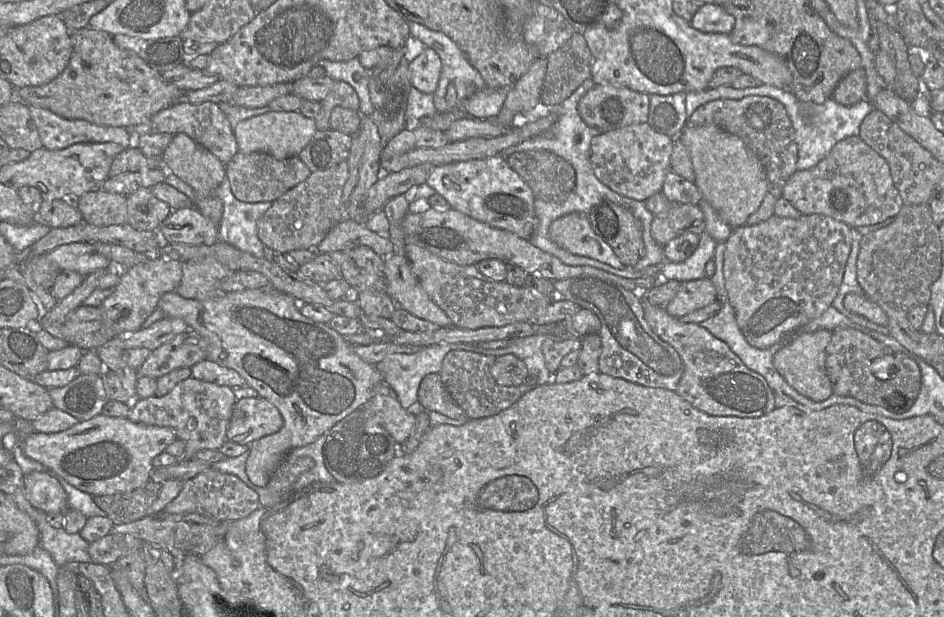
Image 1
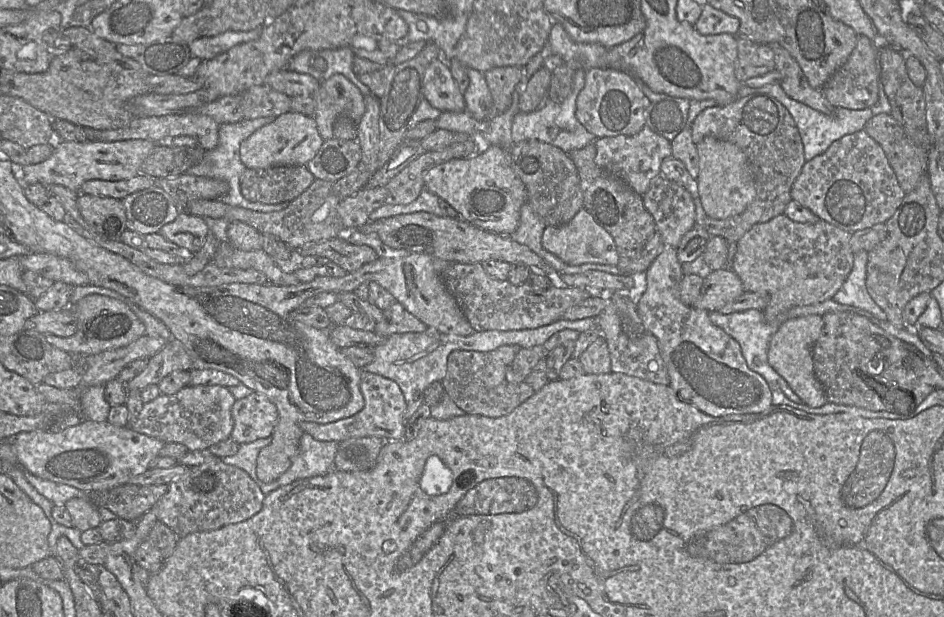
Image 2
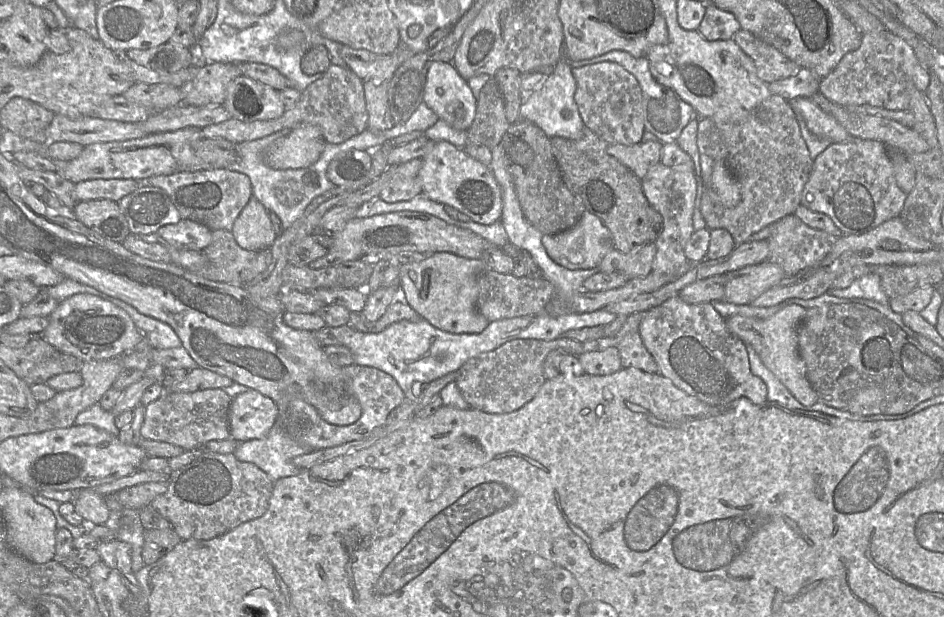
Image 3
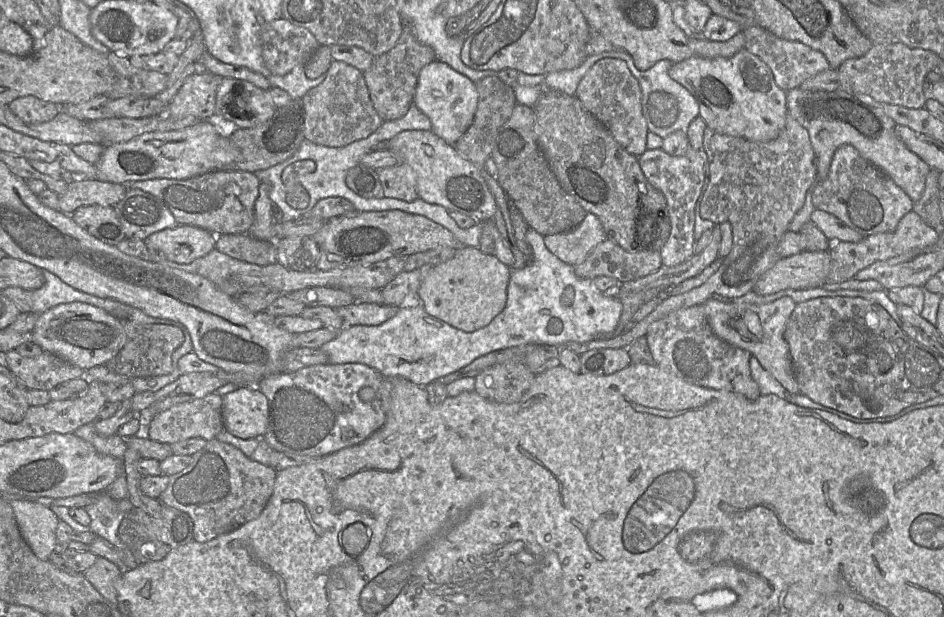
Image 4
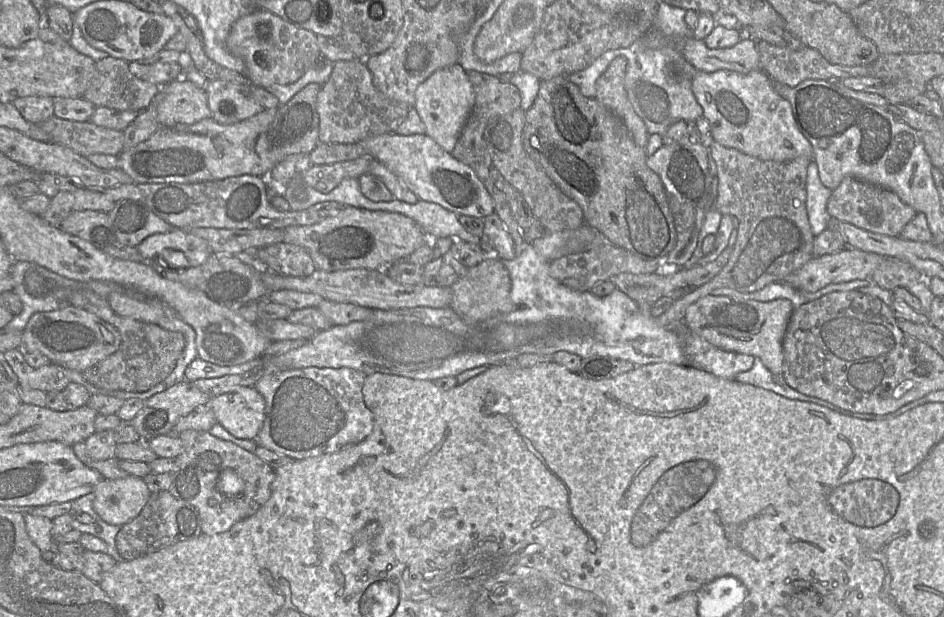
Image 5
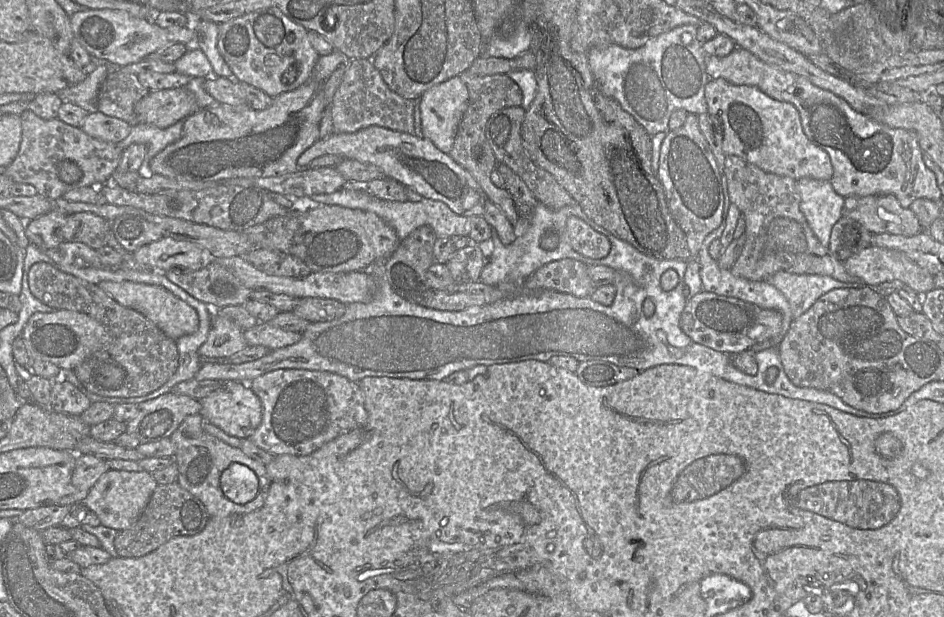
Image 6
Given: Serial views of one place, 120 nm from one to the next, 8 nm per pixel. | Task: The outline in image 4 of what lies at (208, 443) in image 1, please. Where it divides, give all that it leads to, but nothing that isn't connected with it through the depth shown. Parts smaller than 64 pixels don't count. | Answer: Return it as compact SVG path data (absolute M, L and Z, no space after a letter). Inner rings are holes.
M213 392L199 399L176 404L158 413L149 422L145 436L160 443L172 444L190 438L203 438L210 441L222 430L224 430L222 396Z

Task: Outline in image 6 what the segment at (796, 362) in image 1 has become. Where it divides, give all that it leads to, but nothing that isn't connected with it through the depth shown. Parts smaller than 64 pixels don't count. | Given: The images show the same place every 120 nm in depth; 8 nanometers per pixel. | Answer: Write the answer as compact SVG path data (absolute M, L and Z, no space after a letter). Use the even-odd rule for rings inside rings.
M702 290L688 298L680 317L680 327L696 343L718 352L736 354L755 344L773 341L781 331L782 319L777 310L762 309L735 297Z

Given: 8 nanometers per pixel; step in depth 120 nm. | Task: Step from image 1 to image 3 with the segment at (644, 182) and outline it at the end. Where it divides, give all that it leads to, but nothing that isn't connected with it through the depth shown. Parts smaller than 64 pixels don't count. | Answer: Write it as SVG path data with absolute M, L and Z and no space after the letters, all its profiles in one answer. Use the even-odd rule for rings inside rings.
M659 140L634 145L610 144L607 152L643 179L649 168L660 162L663 143Z

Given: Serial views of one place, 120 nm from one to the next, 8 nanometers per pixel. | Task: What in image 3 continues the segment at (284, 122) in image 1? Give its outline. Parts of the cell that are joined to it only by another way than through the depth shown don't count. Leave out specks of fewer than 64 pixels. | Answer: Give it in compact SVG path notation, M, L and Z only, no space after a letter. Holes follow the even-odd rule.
M302 124L268 145L262 159L273 169L306 168L319 159L325 143L318 126Z

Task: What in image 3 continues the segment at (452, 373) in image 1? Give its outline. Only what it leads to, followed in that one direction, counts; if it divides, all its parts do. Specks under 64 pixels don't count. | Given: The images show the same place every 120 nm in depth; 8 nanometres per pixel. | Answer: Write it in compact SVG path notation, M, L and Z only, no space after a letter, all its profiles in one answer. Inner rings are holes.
M642 312L631 314L628 321L614 336L579 342L566 337L550 341L535 339L516 339L504 343L497 349L484 352L469 359L457 370L456 384L462 397L470 408L489 414L506 414L513 412L528 403L538 393L547 380L544 376L543 364L547 355L556 349L580 356L586 352L602 351L616 346L628 333L639 332Z

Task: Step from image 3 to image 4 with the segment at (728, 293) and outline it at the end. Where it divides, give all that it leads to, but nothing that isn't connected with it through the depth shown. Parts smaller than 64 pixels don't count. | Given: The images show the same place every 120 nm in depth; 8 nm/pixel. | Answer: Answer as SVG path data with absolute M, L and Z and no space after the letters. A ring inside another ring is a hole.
M803 251L781 257L756 282L752 291L760 295L785 289L811 289L827 284L831 268L828 251Z

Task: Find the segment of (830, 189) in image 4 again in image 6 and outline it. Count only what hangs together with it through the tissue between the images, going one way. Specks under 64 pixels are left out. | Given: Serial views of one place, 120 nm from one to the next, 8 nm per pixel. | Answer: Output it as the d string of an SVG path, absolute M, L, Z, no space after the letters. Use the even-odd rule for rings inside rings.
M893 195L846 197L842 217L859 222L872 235L914 236L922 231L916 216L903 208Z

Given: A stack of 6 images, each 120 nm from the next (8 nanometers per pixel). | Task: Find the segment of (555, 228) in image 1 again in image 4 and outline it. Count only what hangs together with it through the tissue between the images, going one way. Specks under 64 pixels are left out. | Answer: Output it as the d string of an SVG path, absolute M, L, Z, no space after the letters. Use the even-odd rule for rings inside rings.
M587 212L583 221L575 228L557 234L544 236L546 247L566 264L575 266L582 263L589 253L607 234L600 219Z

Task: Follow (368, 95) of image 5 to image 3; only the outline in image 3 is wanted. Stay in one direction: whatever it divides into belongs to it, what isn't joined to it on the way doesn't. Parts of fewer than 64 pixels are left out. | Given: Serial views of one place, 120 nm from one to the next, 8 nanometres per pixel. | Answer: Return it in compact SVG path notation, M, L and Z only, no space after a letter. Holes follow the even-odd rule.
M331 64L323 77L302 91L296 105L272 120L243 122L235 118L219 124L206 126L199 130L200 139L224 138L235 144L264 138L273 133L289 130L302 125L312 124L320 128L326 142L342 143L367 129L368 112L366 108L364 81L351 69Z

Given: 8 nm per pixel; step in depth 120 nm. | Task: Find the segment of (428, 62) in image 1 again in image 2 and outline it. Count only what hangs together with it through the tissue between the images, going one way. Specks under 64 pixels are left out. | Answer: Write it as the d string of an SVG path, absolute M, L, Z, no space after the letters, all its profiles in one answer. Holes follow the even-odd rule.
M443 56L434 59L427 67L422 91L429 103L441 112L466 110L464 93L451 74L450 61L446 61Z

